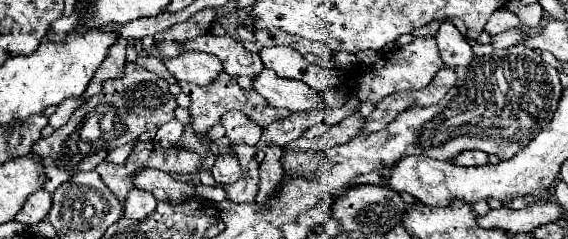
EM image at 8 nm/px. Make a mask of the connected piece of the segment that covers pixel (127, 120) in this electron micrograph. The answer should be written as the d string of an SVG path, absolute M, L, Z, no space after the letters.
M126 61L122 77L104 81L102 91L88 99L84 105L80 105L70 115L64 127L56 129L50 137L42 137L38 139L38 143L34 143L32 151L42 157L42 163L46 163L46 191L52 193L60 183L68 181L80 171L96 169L98 151L110 151L138 139L142 133L154 127L168 123L170 119L174 119L176 107L176 97L168 91L168 83L164 79L132 61Z

